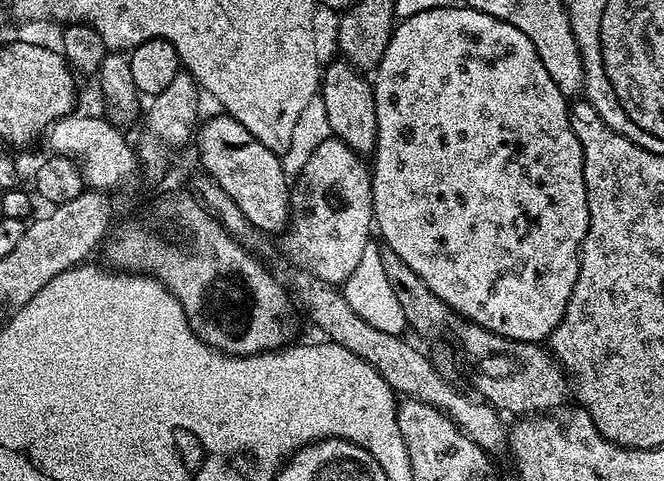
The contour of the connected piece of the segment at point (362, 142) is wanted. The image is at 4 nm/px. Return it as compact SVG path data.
M336 58L323 69L319 103L324 103L324 116L328 119L328 128L335 139L346 142L350 150L361 154L372 154L376 151L376 131L378 114L372 93L369 77L351 67L347 60Z

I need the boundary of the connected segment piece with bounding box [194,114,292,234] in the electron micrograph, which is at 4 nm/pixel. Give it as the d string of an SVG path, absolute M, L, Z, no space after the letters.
M219 114L199 125L194 136L196 152L200 155L203 171L234 198L238 210L250 218L257 230L265 234L283 233L290 223L292 214L292 197L290 180L284 177L284 168L280 165L281 157L266 150L246 126L242 126L232 116Z

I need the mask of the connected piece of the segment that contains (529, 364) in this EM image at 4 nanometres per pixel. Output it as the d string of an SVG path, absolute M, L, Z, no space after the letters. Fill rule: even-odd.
M384 246L380 248L380 253L386 278L390 278L390 286L394 290L394 295L398 297L398 306L402 306L402 314L406 318L408 328L416 331L424 340L453 340L464 351L465 358L472 363L473 370L480 375L473 378L473 386L493 408L504 414L513 412L513 417L516 418L531 418L537 414L551 413L553 411L551 408L558 407L567 396L570 396L570 381L564 369L543 343L531 344L521 340L511 340L478 326L472 320L465 320L453 308L446 306L446 302L442 302L442 298L438 298L434 290L430 290L430 286L426 286L426 282L422 282L422 278L418 278L414 270L410 270L410 266L406 266L406 262L402 262L398 254L394 254L394 250Z

